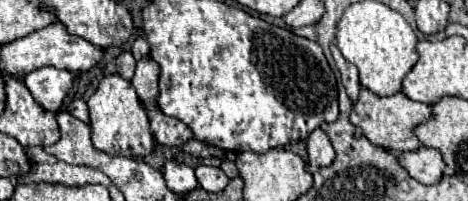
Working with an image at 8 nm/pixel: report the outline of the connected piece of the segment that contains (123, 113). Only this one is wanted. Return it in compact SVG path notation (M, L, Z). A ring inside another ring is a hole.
M118 73L106 75L94 95L88 99L90 109L90 129L92 129L92 143L96 149L108 155L148 155L154 147L154 139L148 127L148 115L132 87L130 81L122 79Z

